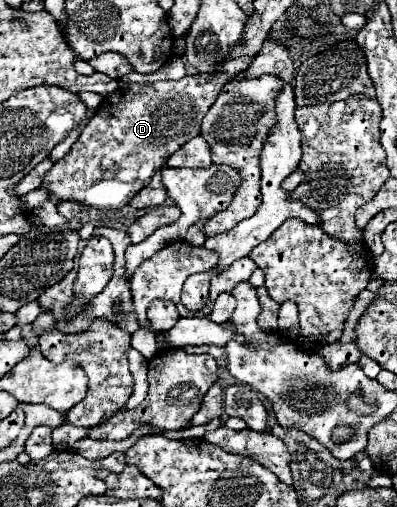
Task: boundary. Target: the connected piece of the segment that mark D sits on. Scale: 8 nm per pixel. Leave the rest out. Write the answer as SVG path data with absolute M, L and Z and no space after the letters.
M233 56L233 60L225 60L225 68L221 68L213 76L185 76L181 80L151 84L121 84L113 94L103 98L101 106L95 110L95 116L87 122L71 150L45 174L41 188L47 190L49 198L53 200L77 200L99 210L115 210L127 206L131 198L153 178L153 174L165 166L165 160L177 148L181 148L181 144L199 134L201 118L215 102L217 92L223 88L229 76L233 76L233 72L241 72L243 66L245 62L241 60L241 56Z

